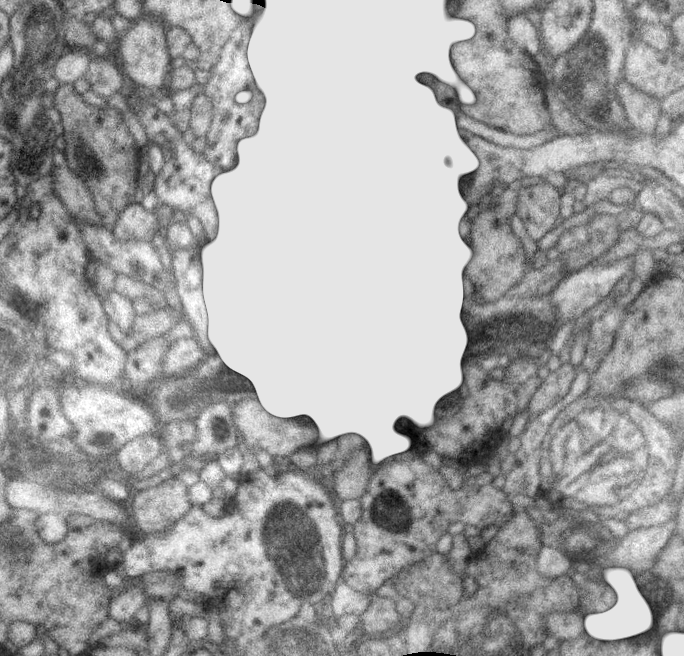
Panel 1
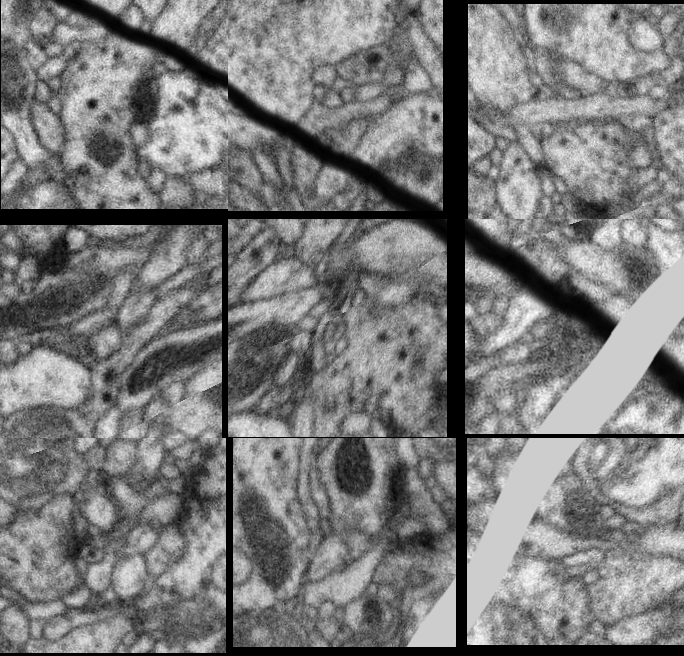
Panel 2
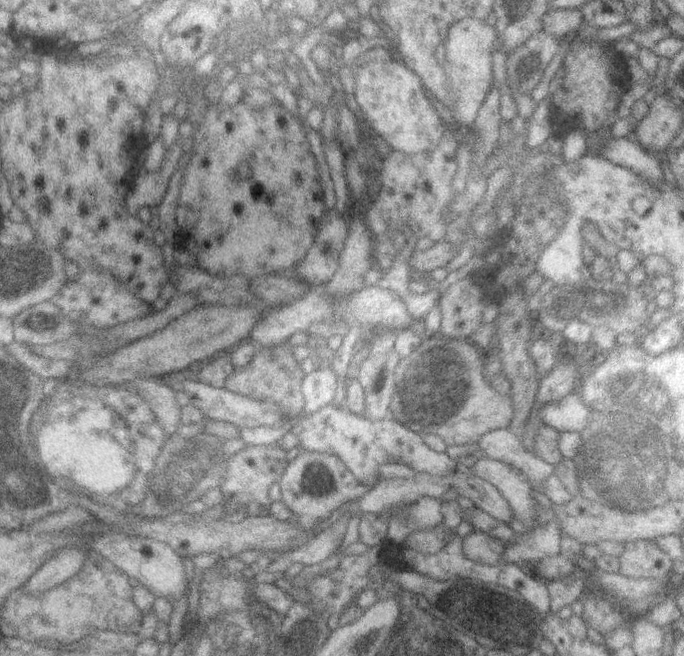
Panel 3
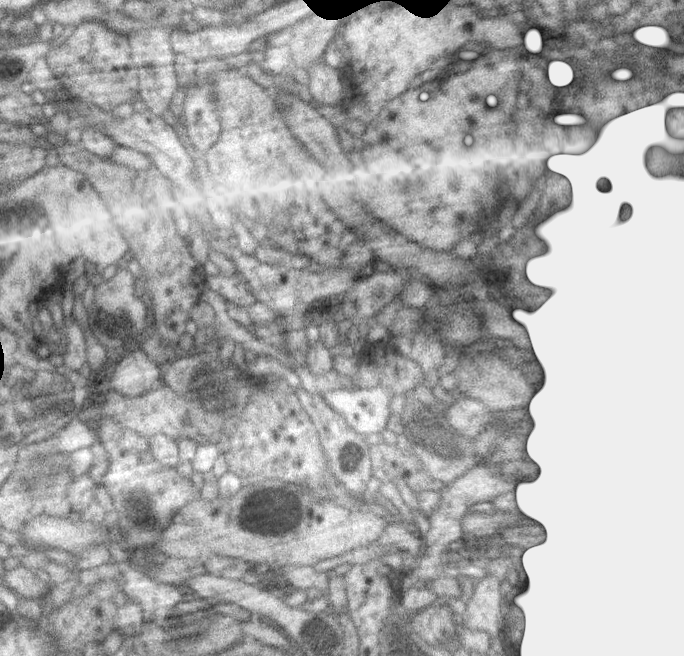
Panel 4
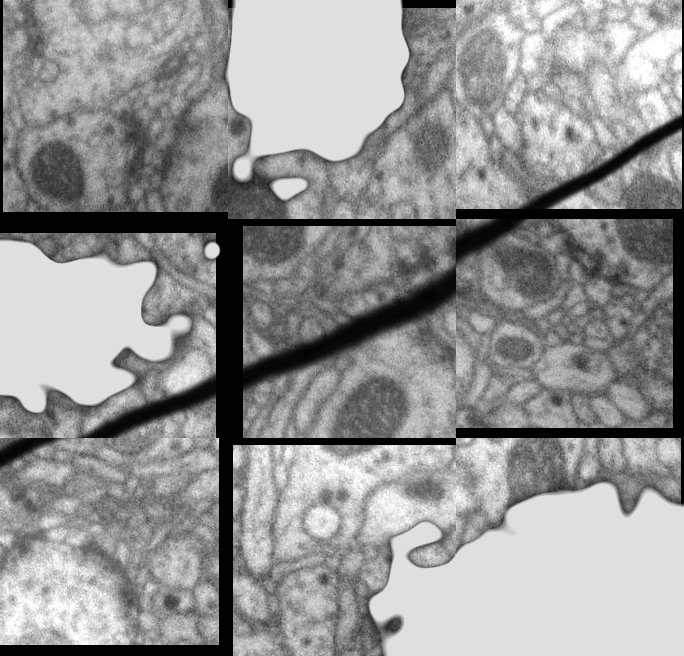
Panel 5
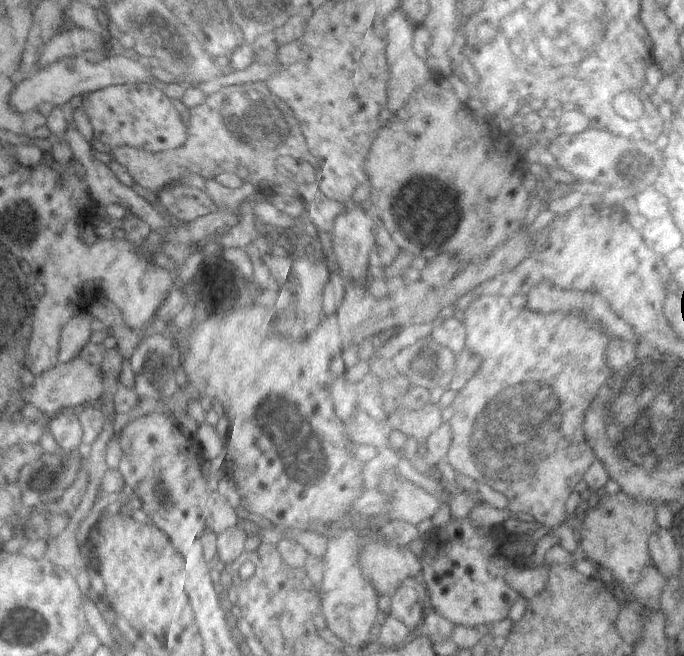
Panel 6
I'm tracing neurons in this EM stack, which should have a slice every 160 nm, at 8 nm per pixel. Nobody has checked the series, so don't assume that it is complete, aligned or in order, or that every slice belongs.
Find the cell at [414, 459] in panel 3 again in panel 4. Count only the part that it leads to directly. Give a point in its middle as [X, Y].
[366, 413]

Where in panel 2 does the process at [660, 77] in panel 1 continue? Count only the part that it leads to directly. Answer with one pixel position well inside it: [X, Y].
[557, 13]

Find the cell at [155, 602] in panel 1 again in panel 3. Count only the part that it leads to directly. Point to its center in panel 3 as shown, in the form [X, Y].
[517, 489]

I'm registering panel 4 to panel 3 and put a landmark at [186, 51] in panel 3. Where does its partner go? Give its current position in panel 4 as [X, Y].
[503, 52]

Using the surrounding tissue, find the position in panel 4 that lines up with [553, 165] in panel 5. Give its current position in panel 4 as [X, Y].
[137, 156]

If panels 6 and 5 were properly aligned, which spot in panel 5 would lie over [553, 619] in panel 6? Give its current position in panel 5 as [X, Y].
[85, 585]

